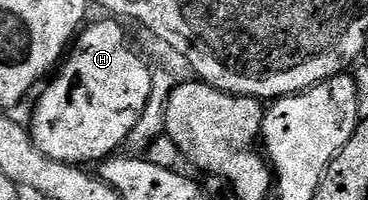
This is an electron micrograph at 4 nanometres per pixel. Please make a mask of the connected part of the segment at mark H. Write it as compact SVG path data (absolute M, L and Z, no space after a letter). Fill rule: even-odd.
M113 18L105 19L109 20L97 20L93 25L90 23L82 27L68 49L59 71L48 81L49 89L38 98L37 105L33 108L31 135L35 146L55 162L89 166L92 160L100 162L114 155L120 149L117 147L128 141L151 98L152 70L149 60L133 49L133 44L125 33L124 23Z

